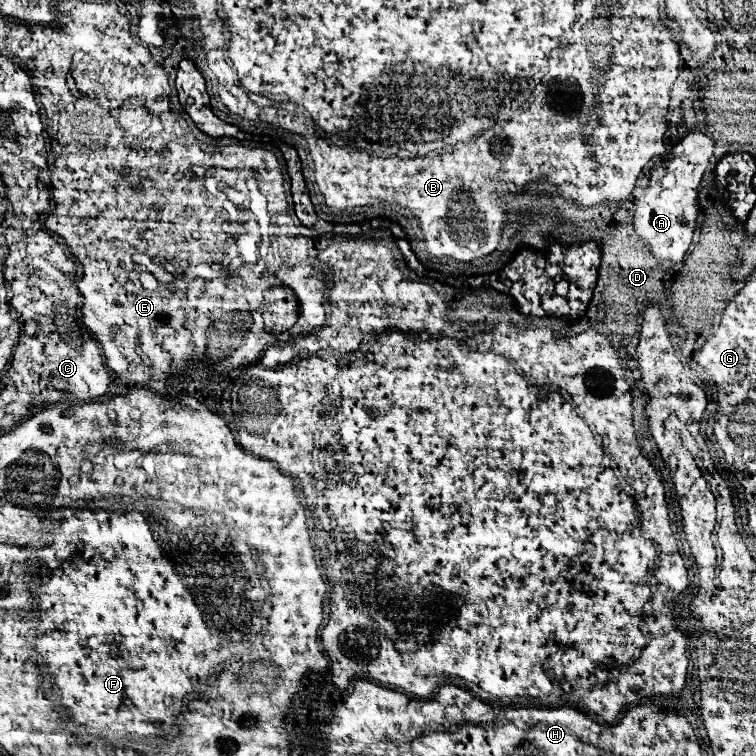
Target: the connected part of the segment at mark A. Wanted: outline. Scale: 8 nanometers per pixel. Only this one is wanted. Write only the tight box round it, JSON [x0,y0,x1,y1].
[633,128,713,266]

